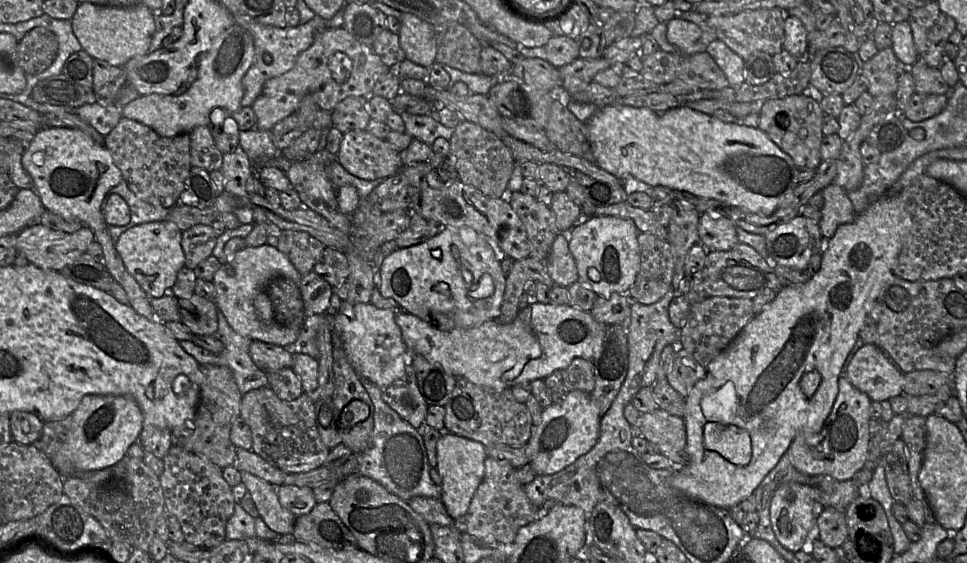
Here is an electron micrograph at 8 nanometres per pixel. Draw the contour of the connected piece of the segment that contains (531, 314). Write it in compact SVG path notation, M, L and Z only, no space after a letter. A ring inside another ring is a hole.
M528 304L521 309L509 324L499 324L489 320L473 328L453 328L441 330L423 319L403 310L396 312L395 321L402 332L403 340L412 354L424 356L428 361L442 366L456 378L465 378L470 382L502 391L522 382L544 379L555 370L566 369L574 358L581 357L589 361L596 360L603 351L606 325L597 322L589 312L569 305Z

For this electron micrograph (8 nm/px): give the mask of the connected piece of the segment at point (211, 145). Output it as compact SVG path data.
M197 126L189 135L192 166L208 172L220 170L224 154L216 146L209 126Z

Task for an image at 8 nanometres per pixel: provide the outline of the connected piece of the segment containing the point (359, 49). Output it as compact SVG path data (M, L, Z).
M343 26L327 28L315 36L312 45L299 55L291 70L266 81L261 94L252 105L257 116L256 128L272 130L278 122L298 109L306 95L311 95L320 109L329 111L332 111L340 101L347 97L365 96L368 98L376 81L390 69L382 62L371 46L358 41Z

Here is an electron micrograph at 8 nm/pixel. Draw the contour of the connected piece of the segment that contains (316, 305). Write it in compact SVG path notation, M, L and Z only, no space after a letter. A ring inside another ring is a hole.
M314 271L301 276L299 287L306 317L326 314L334 293L333 287Z

